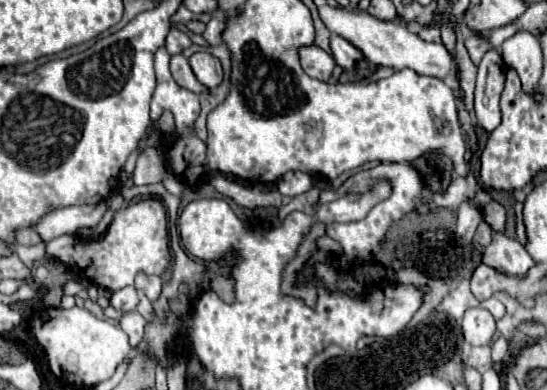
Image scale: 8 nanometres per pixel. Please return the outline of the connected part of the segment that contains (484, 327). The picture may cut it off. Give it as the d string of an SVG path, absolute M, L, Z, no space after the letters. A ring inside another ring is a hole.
M470 308L462 320L464 340L472 346L486 346L496 334L496 320L488 310Z

